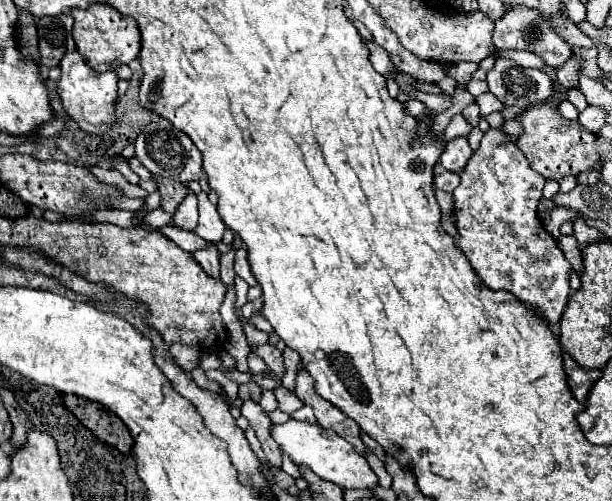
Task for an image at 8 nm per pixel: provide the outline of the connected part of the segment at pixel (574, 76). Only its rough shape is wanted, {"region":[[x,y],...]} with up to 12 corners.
{"region":[[572,56],[556,70],[562,88],[578,86],[580,62]]}

